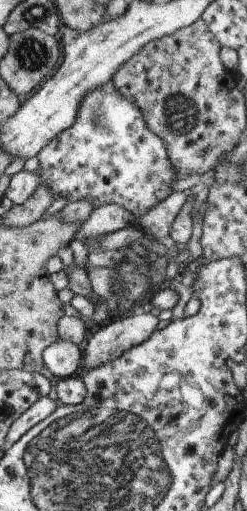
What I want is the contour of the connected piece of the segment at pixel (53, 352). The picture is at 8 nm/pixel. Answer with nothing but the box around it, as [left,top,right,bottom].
[41,339,80,377]

